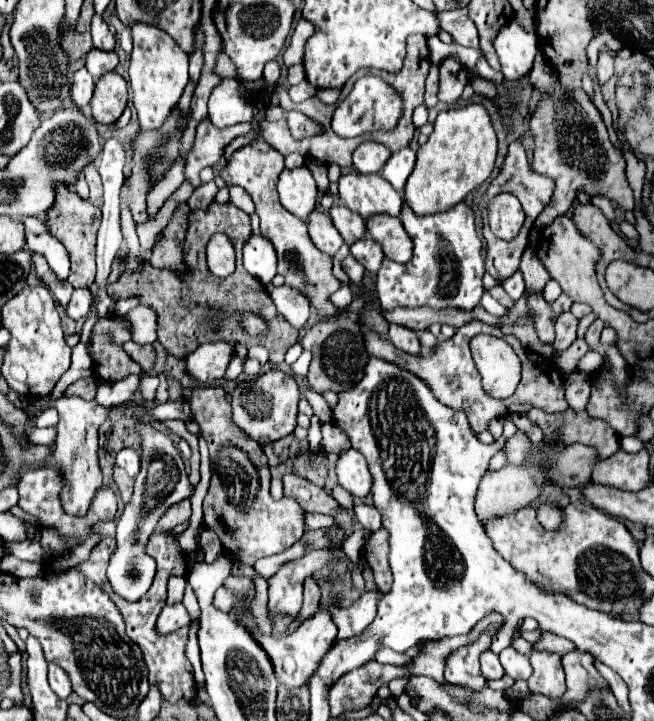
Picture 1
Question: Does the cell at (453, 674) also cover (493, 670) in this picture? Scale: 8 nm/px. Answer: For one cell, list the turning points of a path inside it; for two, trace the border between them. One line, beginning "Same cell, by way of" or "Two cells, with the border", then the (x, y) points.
Two cells, with the border (487, 681), (480, 674), (480, 656), (490, 649)

